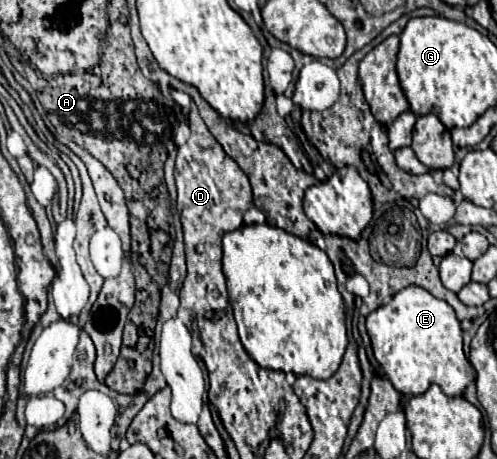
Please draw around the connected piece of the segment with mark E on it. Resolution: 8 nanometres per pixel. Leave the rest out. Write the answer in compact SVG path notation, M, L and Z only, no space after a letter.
M407 286L389 304L371 312L367 316L367 334L375 360L403 396L419 396L431 384L439 384L447 396L461 396L467 384L475 380L475 370L463 354L461 326L453 308L425 288Z

